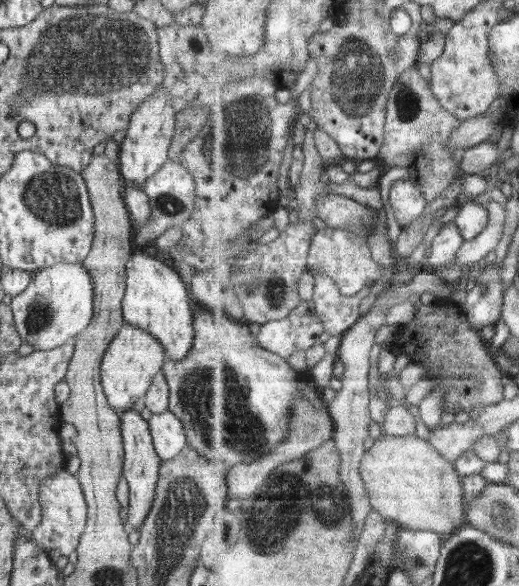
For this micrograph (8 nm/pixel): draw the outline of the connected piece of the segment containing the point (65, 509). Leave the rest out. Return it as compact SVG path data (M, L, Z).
M66 466L59 468L59 472L40 483L38 499L43 507L43 518L41 524L31 532L31 539L53 556L68 557L76 551L87 524L88 506L77 476L72 475Z

